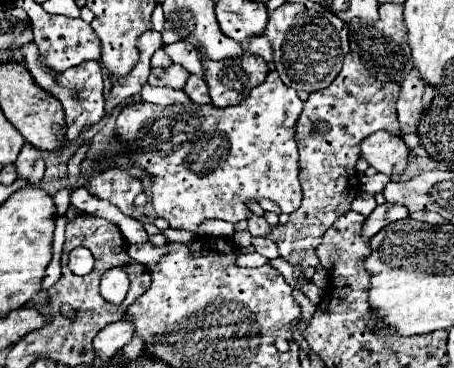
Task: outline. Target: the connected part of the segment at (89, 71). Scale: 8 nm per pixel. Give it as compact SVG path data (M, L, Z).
M34 42L24 44L20 52L22 52L22 62L26 64L26 68L28 68L30 76L34 78L34 82L42 90L46 90L50 96L54 96L56 100L62 102L66 118L68 118L66 138L70 142L74 138L78 138L84 128L90 128L92 124L96 124L104 116L104 72L102 72L102 66L97 61L85 61L64 70L64 72L52 72L52 68L48 68L46 64L40 62L40 50Z

